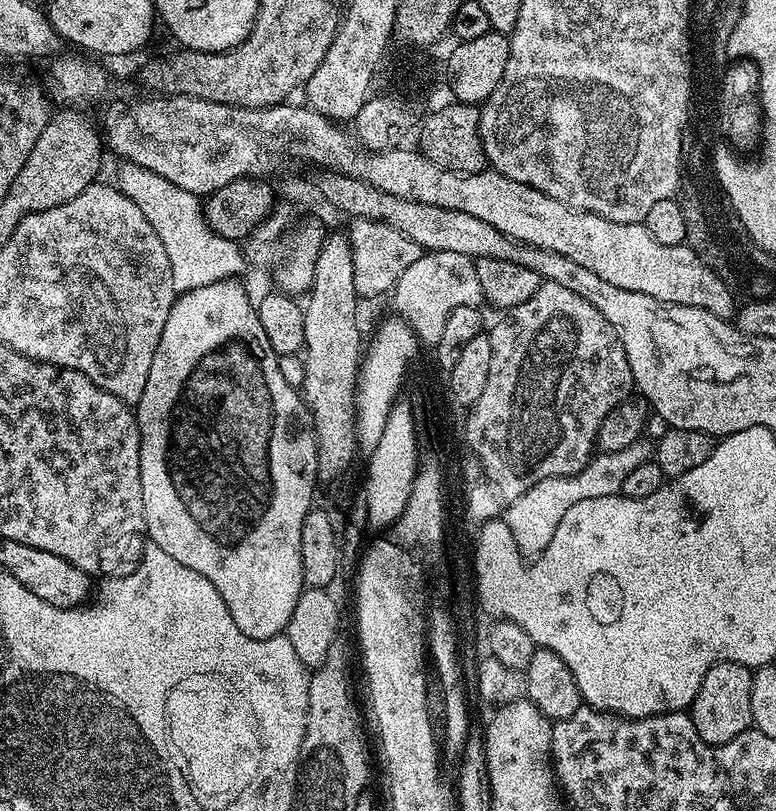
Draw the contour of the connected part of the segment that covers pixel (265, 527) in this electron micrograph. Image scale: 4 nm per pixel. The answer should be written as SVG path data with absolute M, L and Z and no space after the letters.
M236 278L219 280L210 286L198 286L177 295L170 318L166 318L166 326L162 326L162 338L158 342L158 350L154 350L154 362L150 362L146 390L142 390L142 398L134 405L134 411L140 427L142 510L147 539L170 554L174 562L190 566L190 570L198 570L204 580L209 580L214 590L222 594L222 602L226 602L226 610L230 610L230 618L238 622L238 630L242 630L242 634L265 640L279 636L287 629L294 606L306 587L302 574L302 522L314 504L312 491L318 485L318 450L308 405L304 403L303 395L282 378L282 370L278 370L280 357L270 342L266 342L266 330L262 330L262 322L258 322L256 304L248 301L248 292L240 283Z

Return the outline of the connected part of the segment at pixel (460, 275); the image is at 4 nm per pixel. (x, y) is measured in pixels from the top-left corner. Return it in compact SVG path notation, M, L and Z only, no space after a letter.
M425 251L418 262L406 266L398 278L396 287L390 293L390 299L400 316L415 332L419 343L434 346L442 338L442 329L446 327L446 318L457 306L480 308L485 303L482 286L478 282L476 260L462 254Z

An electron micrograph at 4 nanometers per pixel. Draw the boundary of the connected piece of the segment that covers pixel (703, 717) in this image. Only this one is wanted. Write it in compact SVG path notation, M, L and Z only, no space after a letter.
M717 660L715 666L702 678L702 686L698 686L698 694L692 700L690 715L698 734L707 744L725 744L730 738L738 738L752 727L750 714L750 682L753 669L745 664Z

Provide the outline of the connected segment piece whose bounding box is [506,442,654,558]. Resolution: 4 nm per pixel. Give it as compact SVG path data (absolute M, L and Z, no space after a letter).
M637 442L626 446L626 450L600 452L593 455L588 465L573 476L555 476L546 478L530 490L526 490L516 500L507 505L506 519L514 534L514 542L519 546L525 557L535 558L550 546L550 538L554 538L554 530L558 530L558 522L566 515L566 510L574 506L574 502L582 502L582 498L602 498L614 496L622 490L623 480L630 475L642 462L653 459L654 448L651 443Z

